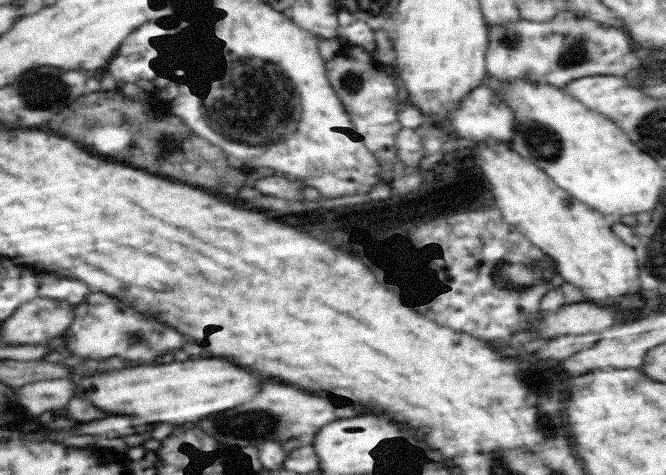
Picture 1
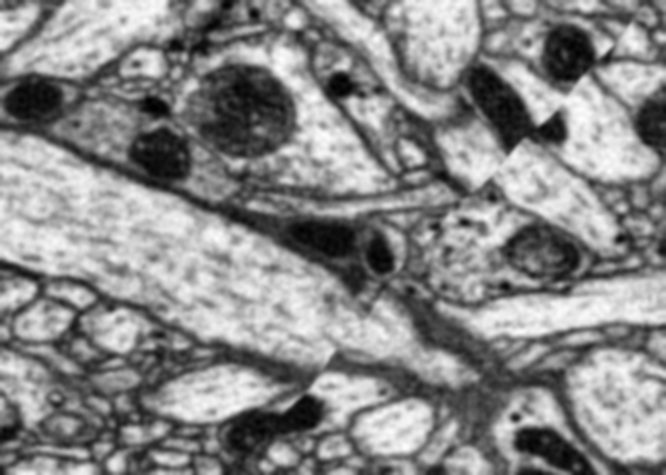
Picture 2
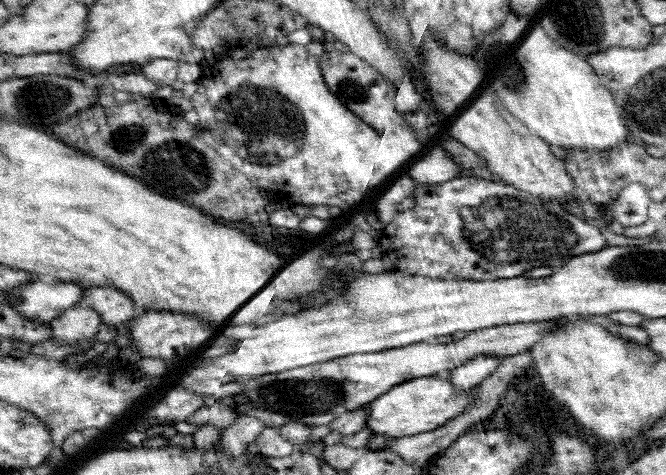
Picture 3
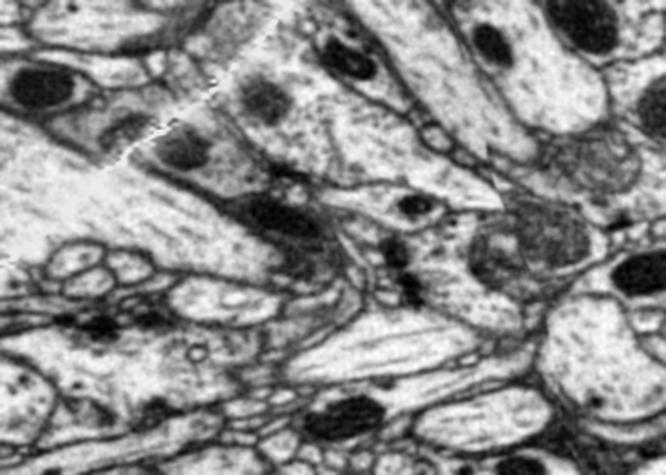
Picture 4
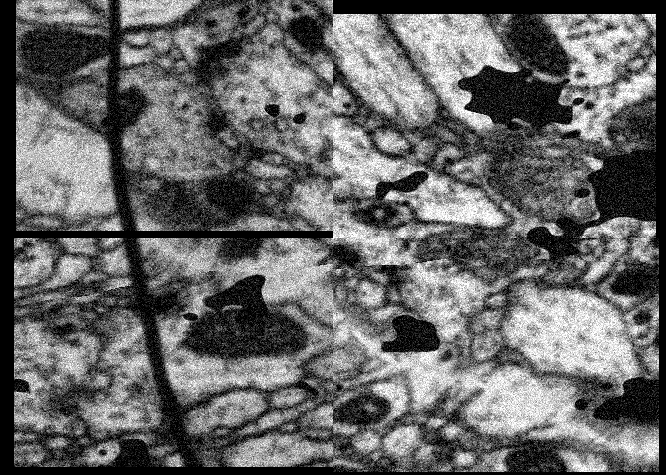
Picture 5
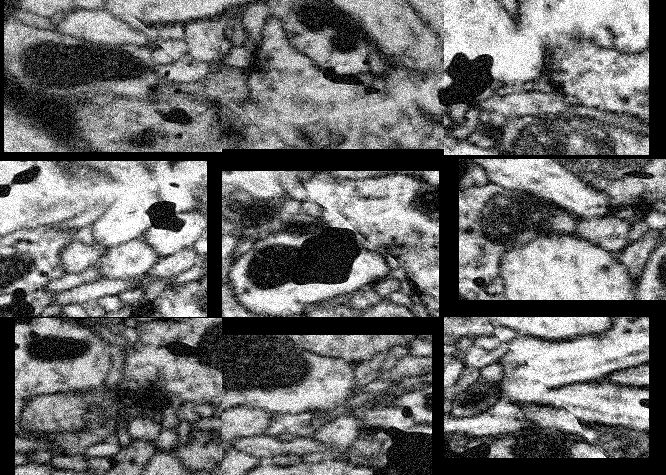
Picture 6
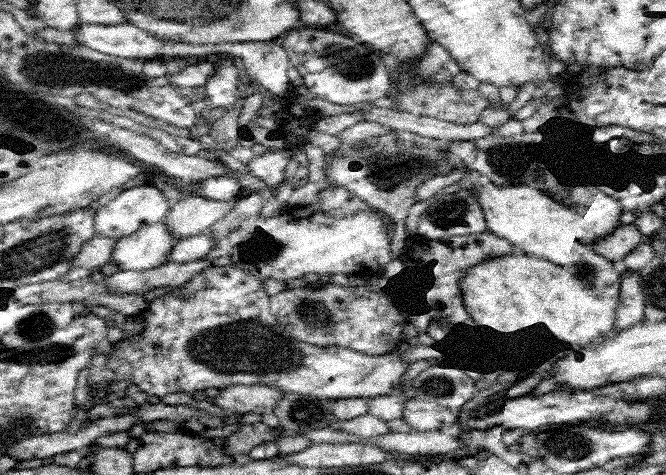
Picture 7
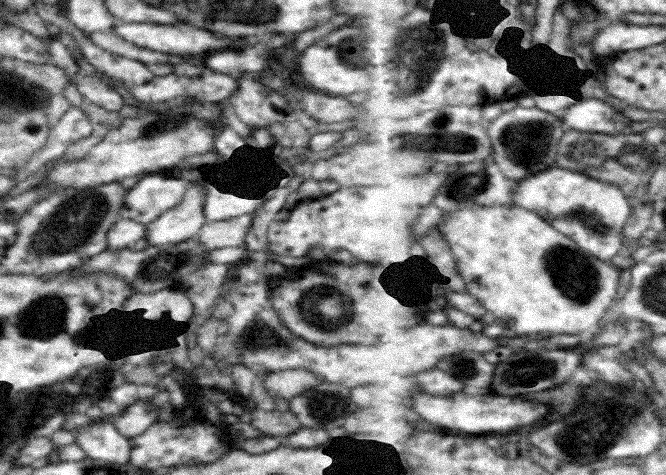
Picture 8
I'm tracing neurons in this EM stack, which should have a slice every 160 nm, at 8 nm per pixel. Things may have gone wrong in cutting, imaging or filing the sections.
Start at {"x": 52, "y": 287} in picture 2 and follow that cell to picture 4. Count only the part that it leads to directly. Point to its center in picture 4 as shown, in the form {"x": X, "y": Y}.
{"x": 131, "y": 268}

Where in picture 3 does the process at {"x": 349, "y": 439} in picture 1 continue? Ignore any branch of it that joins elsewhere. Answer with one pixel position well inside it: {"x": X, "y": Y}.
{"x": 417, "y": 406}

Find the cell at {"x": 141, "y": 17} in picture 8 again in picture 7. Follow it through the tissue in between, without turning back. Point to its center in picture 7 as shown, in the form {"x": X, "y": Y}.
{"x": 91, "y": 8}

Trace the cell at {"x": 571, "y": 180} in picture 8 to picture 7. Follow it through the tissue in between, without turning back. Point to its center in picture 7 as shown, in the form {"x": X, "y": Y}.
{"x": 539, "y": 226}

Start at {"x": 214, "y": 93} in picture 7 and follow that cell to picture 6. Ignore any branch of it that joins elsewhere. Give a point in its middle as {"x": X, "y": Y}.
{"x": 204, "y": 39}

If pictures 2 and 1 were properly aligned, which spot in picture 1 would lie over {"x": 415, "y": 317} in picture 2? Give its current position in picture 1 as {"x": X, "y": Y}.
{"x": 406, "y": 327}

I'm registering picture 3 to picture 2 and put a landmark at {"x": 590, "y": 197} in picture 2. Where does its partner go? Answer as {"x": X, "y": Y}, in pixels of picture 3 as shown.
{"x": 575, "y": 183}

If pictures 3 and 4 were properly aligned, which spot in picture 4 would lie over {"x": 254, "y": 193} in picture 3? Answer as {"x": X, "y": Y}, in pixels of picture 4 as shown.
{"x": 255, "y": 171}

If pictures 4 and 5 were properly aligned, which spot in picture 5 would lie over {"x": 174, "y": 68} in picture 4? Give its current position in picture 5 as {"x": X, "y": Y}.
{"x": 156, "y": 46}

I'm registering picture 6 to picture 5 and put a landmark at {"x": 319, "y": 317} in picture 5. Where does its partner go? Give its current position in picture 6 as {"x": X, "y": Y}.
{"x": 296, "y": 348}

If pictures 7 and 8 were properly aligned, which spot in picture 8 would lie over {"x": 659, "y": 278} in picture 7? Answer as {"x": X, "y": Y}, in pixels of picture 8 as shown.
{"x": 652, "y": 283}

